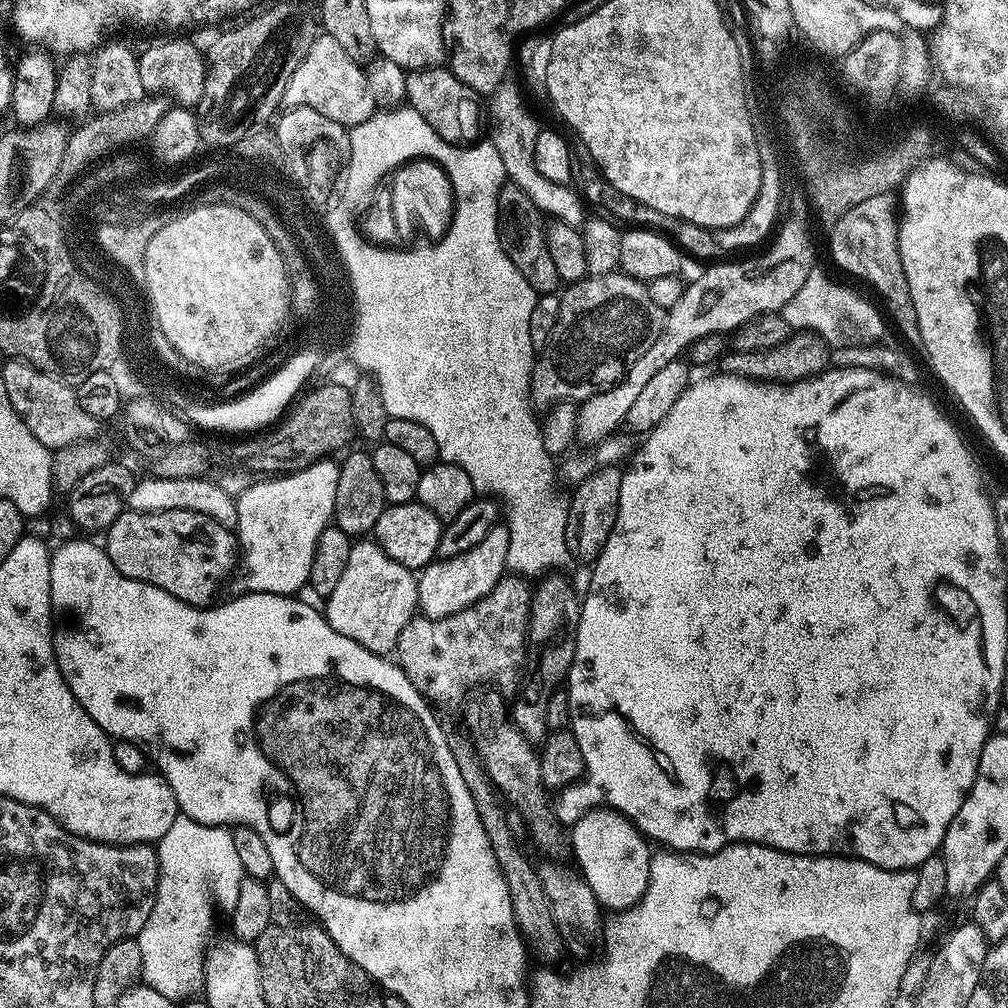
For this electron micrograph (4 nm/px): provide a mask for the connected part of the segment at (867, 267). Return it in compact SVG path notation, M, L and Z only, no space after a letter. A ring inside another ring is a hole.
M891 194L871 197L854 208L848 208L834 221L830 232L830 254L835 264L846 273L872 284L886 302L899 332L916 350L923 349L917 314L910 299L901 252L897 244L898 200Z

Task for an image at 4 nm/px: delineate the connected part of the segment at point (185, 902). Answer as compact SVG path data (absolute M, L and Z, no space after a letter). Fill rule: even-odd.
M177 815L174 826L155 845L158 858L158 890L156 905L146 918L146 926L135 937L142 950L142 980L149 988L166 994L166 998L182 1002L204 987L204 954L212 932L212 903L230 910L238 902L238 886L244 881L244 867L238 859L234 838L227 827L194 822L189 816Z

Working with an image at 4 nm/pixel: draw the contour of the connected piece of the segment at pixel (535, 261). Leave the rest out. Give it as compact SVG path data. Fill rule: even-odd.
M501 184L500 192L496 195L496 233L506 258L514 262L518 274L530 282L536 293L552 294L561 287L562 281L554 267L554 258L550 258L546 217L538 210L538 206L534 206L534 202L530 202L528 195L522 194L517 184Z

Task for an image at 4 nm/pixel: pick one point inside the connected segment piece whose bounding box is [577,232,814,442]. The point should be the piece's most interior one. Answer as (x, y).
(726, 296)

